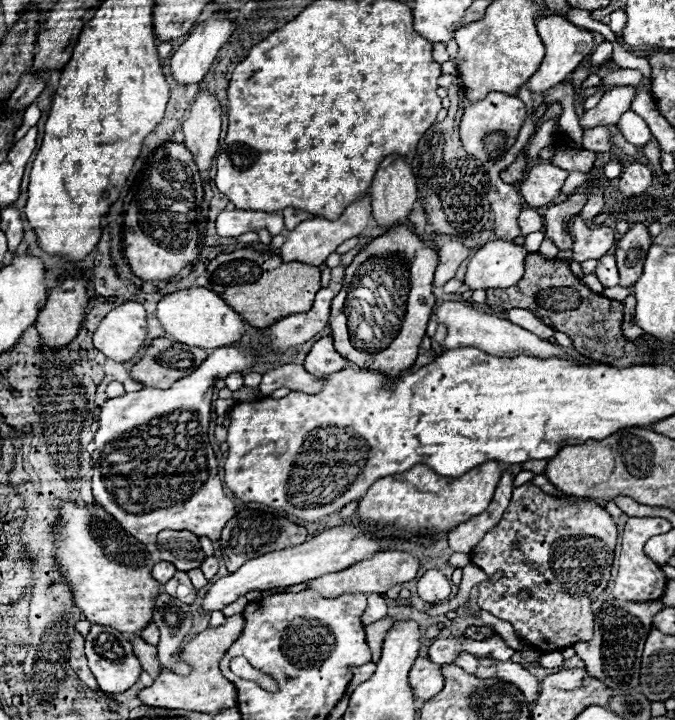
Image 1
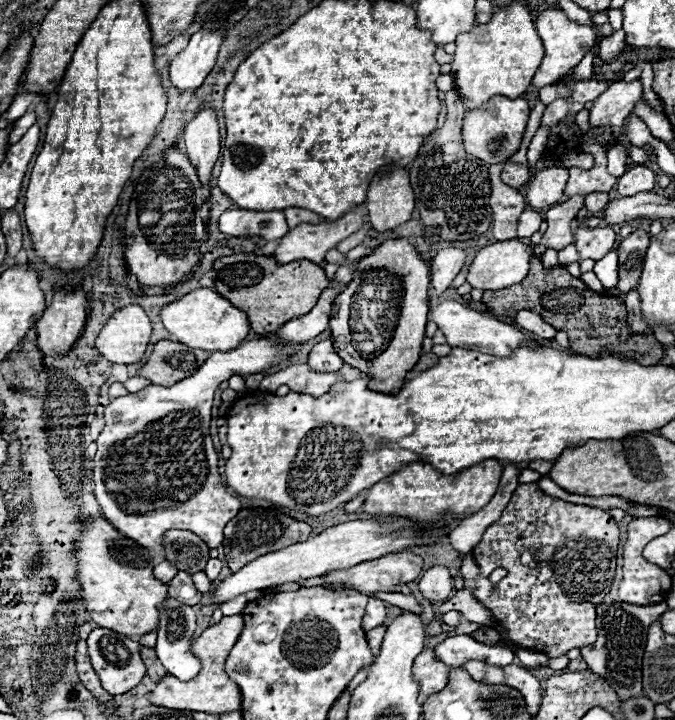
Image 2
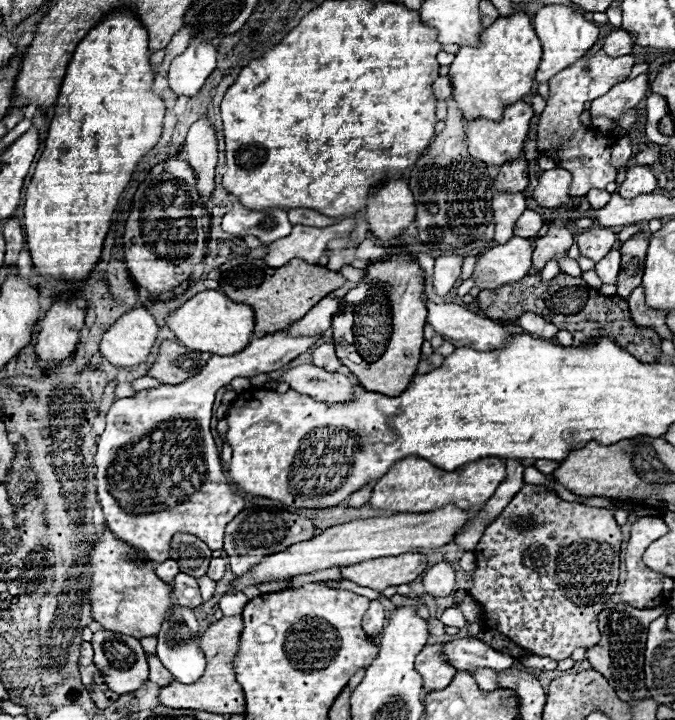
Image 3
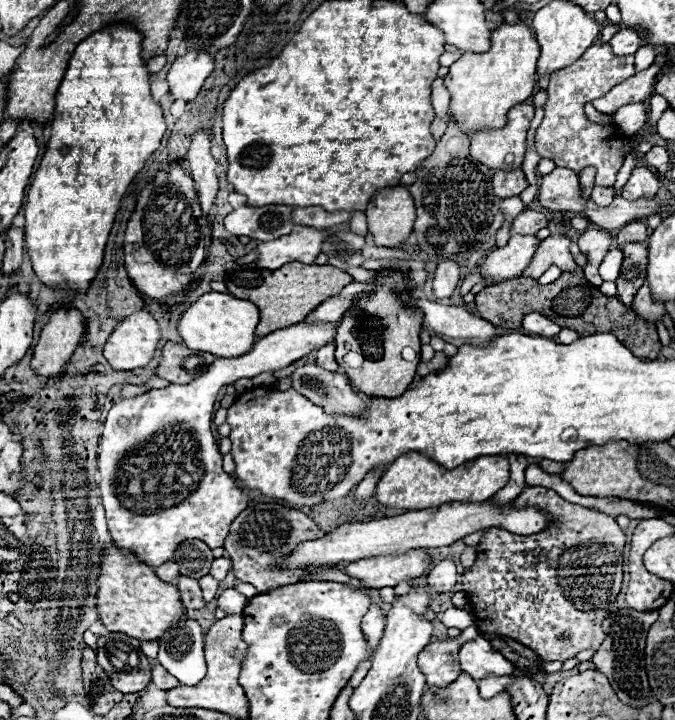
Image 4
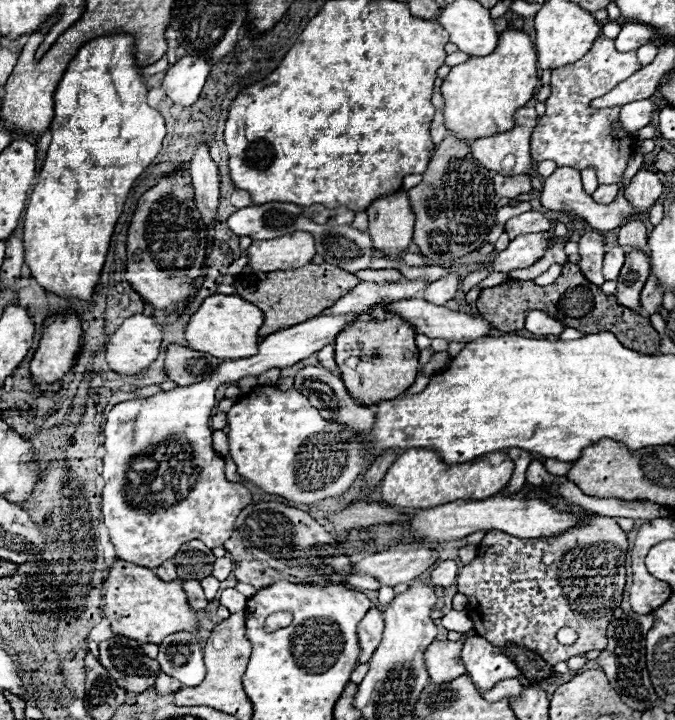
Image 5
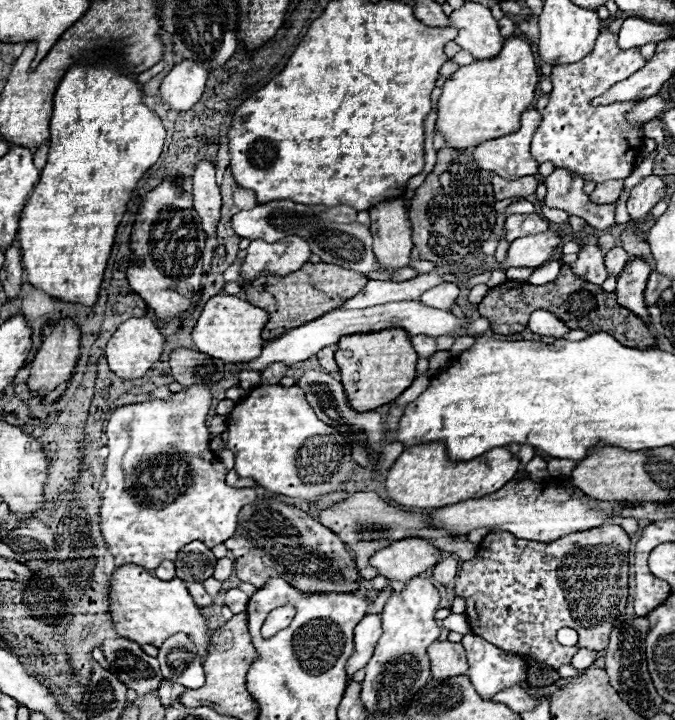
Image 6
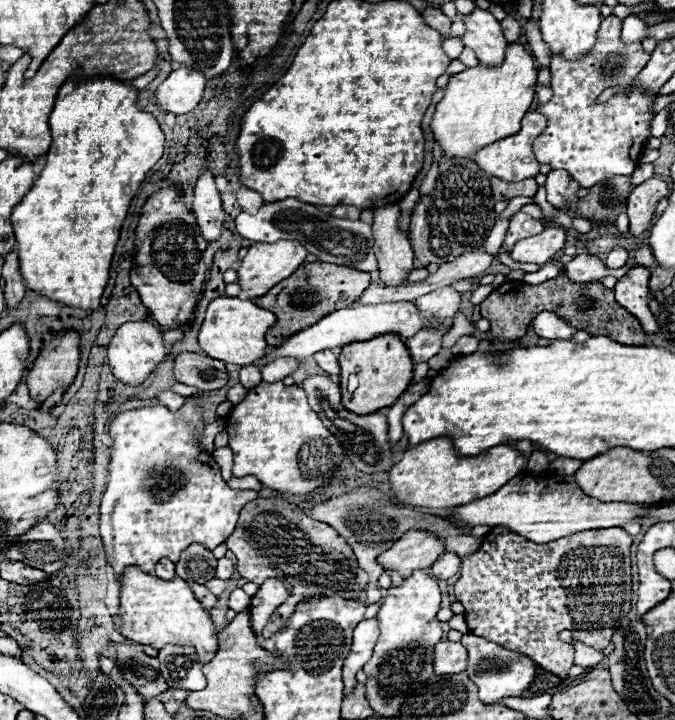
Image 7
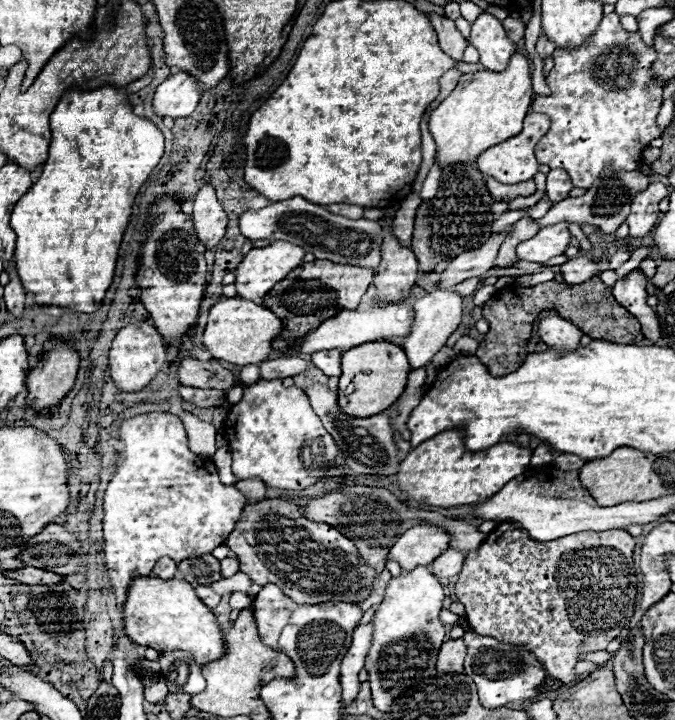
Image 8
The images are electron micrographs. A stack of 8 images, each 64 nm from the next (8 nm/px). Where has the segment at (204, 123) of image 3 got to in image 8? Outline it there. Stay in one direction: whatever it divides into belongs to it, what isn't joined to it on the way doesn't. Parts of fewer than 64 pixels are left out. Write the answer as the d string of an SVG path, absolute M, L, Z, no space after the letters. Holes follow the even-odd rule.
M202 186L194 200L194 230L206 250L214 250L226 232L226 212L222 210L212 186Z

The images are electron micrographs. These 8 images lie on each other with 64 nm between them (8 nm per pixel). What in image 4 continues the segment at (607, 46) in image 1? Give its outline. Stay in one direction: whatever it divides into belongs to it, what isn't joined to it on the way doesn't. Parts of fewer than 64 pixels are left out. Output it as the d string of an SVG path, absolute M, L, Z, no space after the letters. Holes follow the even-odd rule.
M620 28L618 34L610 40L614 54L634 54L642 44L644 40L636 28Z

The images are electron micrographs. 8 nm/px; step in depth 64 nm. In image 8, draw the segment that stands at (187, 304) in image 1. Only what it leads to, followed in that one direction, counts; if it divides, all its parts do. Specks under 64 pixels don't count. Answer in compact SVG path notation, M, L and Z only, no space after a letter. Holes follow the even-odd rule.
M222 298L220 302L216 302L216 306L210 308L202 342L218 360L238 366L260 364L268 360L272 352L272 340L280 336L280 330L282 330L280 318L276 318L276 314L272 314L268 308L254 304L250 300Z

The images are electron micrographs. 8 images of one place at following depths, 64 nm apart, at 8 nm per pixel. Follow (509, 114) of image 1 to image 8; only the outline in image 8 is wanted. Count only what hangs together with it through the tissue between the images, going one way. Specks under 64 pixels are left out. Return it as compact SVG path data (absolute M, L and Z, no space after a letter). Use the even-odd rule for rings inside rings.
M530 112L524 118L524 128L522 128L522 132L518 136L508 138L506 142L502 142L498 146L492 146L484 154L480 154L480 158L476 160L478 170L482 174L486 174L486 176L496 178L502 184L518 184L518 182L530 180L538 172L538 162L534 158L534 146L548 132L548 128L550 128L550 118L546 114Z

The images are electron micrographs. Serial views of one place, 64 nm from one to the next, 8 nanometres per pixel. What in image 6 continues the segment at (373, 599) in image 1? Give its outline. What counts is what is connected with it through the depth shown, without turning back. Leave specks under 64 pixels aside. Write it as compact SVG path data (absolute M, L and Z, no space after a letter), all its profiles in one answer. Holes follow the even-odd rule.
M378 614L364 616L364 620L354 628L354 652L348 658L348 662L346 662L348 682L352 682L354 672L362 670L368 664L380 634L382 634L382 624L380 624L380 616Z

